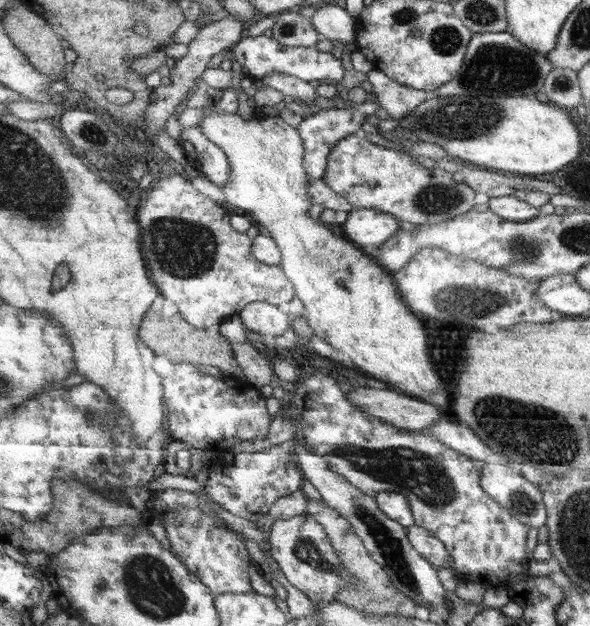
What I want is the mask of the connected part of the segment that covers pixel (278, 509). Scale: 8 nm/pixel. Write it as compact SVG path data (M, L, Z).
M303 490L279 498L279 501L271 507L271 511L261 518L259 529L266 533L272 529L276 520L291 519L300 515L307 514L307 506L309 506L309 497Z

